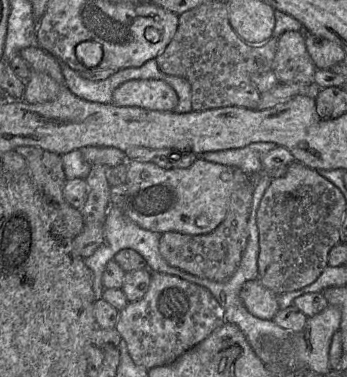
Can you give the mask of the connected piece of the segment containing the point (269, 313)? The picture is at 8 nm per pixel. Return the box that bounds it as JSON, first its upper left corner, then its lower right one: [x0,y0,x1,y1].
[240,279,280,319]

